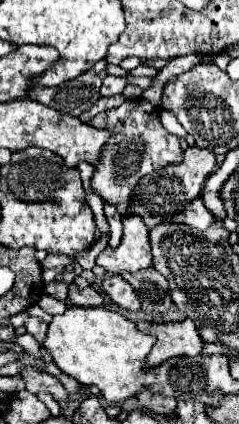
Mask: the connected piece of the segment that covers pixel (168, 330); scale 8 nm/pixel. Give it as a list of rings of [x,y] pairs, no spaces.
[[[182,320],[182,322],[170,322],[170,324],[142,324],[140,328],[146,330],[148,334],[156,336],[156,344],[152,346],[152,352],[146,356],[144,370],[150,366],[164,364],[170,358],[176,356],[198,356],[202,352],[202,338],[194,326],[192,320]]]

